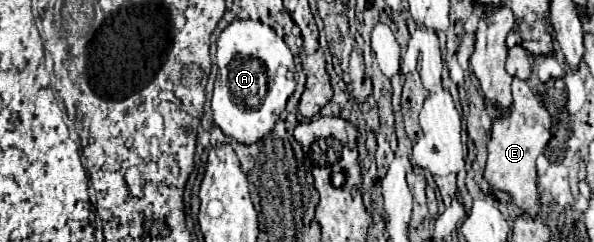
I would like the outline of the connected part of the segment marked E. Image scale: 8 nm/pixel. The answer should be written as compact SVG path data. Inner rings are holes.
M514 78L512 82L512 94L514 102L508 110L504 110L492 124L490 140L488 140L488 164L484 170L486 182L502 192L508 192L514 202L528 212L530 216L536 216L538 202L536 202L536 158L544 152L548 140L550 140L550 126L552 118L548 110L542 106L542 102L532 94L526 82Z

